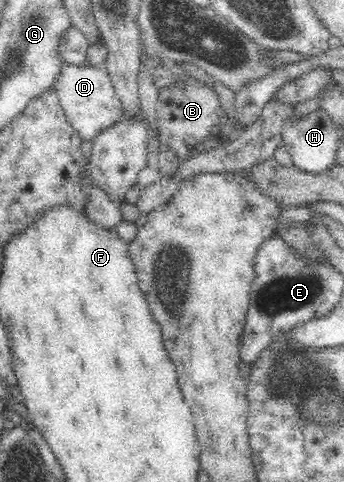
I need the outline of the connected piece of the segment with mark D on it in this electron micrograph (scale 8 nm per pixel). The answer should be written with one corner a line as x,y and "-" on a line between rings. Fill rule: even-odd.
66,64
56,77
53,88
65,110
68,122
84,141
92,142
96,134
100,134
104,129
118,122
123,115
122,103
115,93
114,85
105,67

